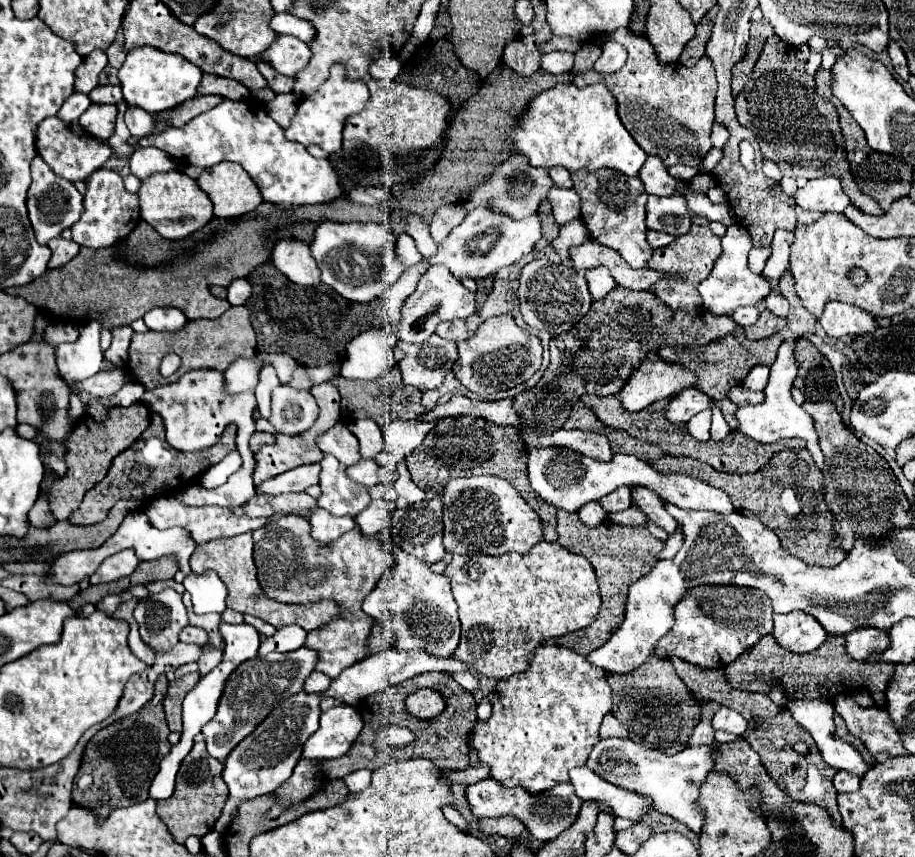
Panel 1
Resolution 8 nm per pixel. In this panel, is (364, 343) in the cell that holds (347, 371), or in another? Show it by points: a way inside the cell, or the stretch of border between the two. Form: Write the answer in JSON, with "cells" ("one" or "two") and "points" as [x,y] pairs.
{"cells":"one","points":[[356,357]]}

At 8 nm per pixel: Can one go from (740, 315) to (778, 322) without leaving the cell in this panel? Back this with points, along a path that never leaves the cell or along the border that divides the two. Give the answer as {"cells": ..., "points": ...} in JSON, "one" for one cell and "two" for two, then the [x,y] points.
{"cells":"two","points":[[744,328],[756,324],[756,321],[758,320],[758,317],[760,316],[762,309]]}

